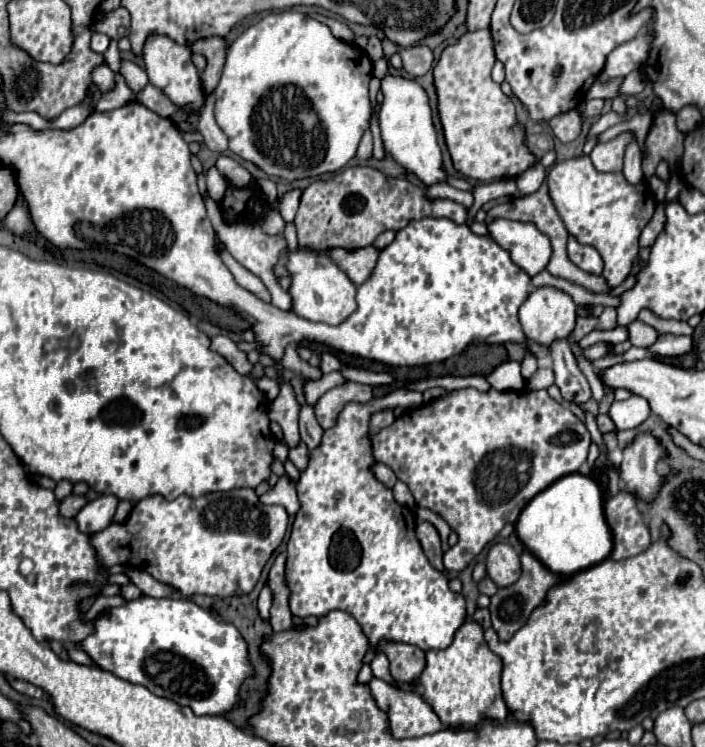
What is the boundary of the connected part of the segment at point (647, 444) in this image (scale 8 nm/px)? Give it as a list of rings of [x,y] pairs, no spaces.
[[[638,435],[634,443],[624,449],[624,461],[620,465],[620,477],[626,483],[626,491],[636,493],[644,501],[652,501],[662,485],[656,463],[664,453],[666,451],[652,435]]]

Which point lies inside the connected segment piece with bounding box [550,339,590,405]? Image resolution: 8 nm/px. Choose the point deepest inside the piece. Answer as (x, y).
(570, 380)

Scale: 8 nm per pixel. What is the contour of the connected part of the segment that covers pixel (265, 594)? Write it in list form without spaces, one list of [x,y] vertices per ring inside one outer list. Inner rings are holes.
[[[268,585],[262,589],[262,593],[260,593],[260,597],[258,597],[258,611],[260,611],[260,615],[262,615],[262,619],[264,621],[268,621],[268,611],[270,611],[270,601],[272,601],[272,595],[270,595],[270,589],[268,589]]]

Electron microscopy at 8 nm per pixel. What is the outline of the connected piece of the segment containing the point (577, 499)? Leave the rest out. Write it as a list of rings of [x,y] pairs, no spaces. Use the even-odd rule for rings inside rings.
[[[571,473],[540,491],[518,517],[516,533],[532,555],[552,573],[574,575],[600,561],[612,551],[612,533],[604,519],[604,499],[600,483],[582,473]]]

